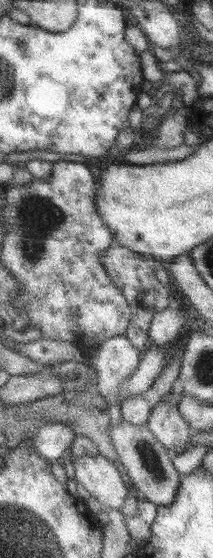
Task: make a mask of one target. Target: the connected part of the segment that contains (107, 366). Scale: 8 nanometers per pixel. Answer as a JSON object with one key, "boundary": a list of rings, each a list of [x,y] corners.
{"boundary":[[[123,334],[105,340],[95,354],[90,355],[91,367],[99,373],[98,393],[108,401],[110,423],[113,425],[117,425],[123,418],[119,390],[123,382],[137,371],[142,352]]]}

